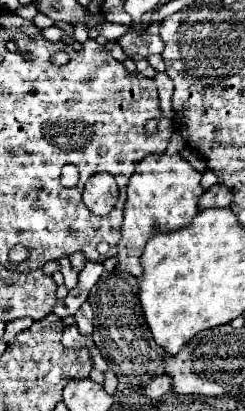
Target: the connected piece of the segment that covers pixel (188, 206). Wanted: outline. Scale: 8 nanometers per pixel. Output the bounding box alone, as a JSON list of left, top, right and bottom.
[119,155,205,277]

